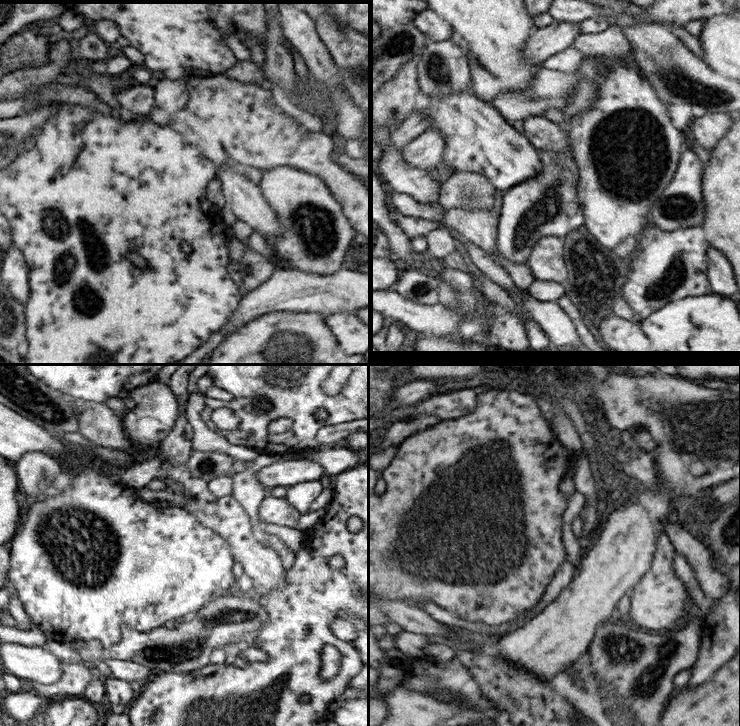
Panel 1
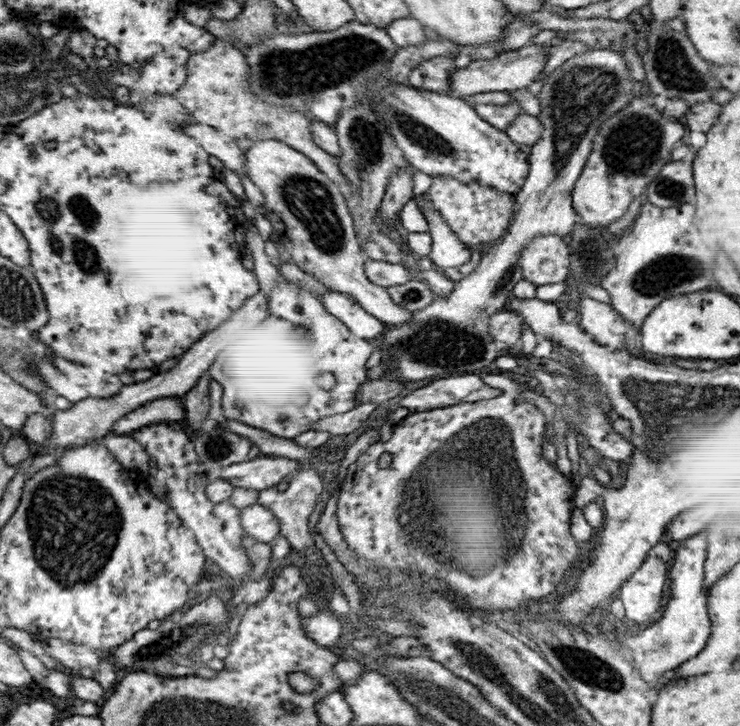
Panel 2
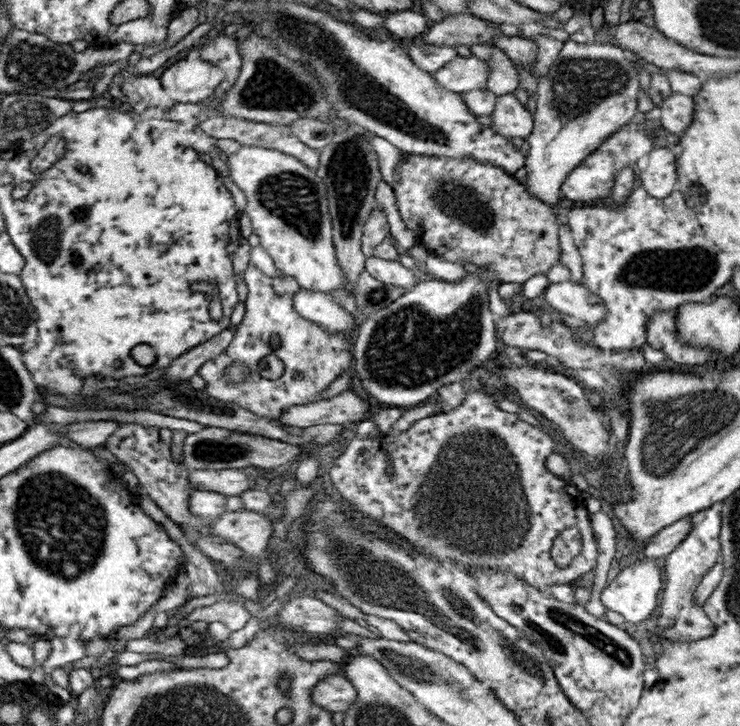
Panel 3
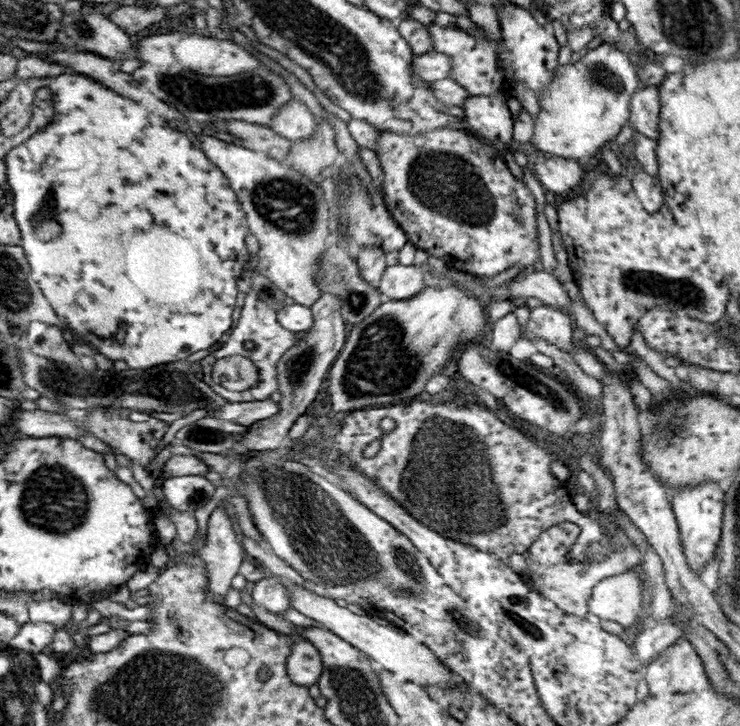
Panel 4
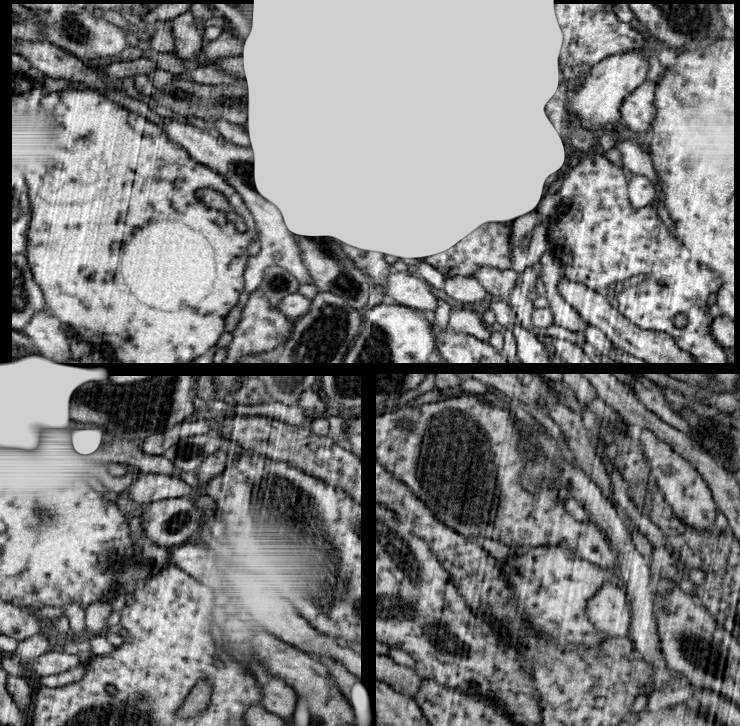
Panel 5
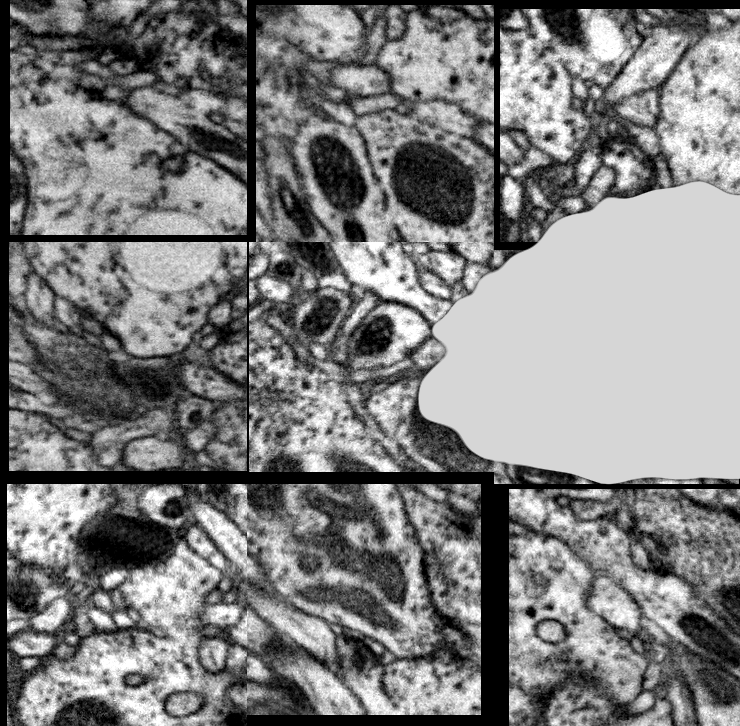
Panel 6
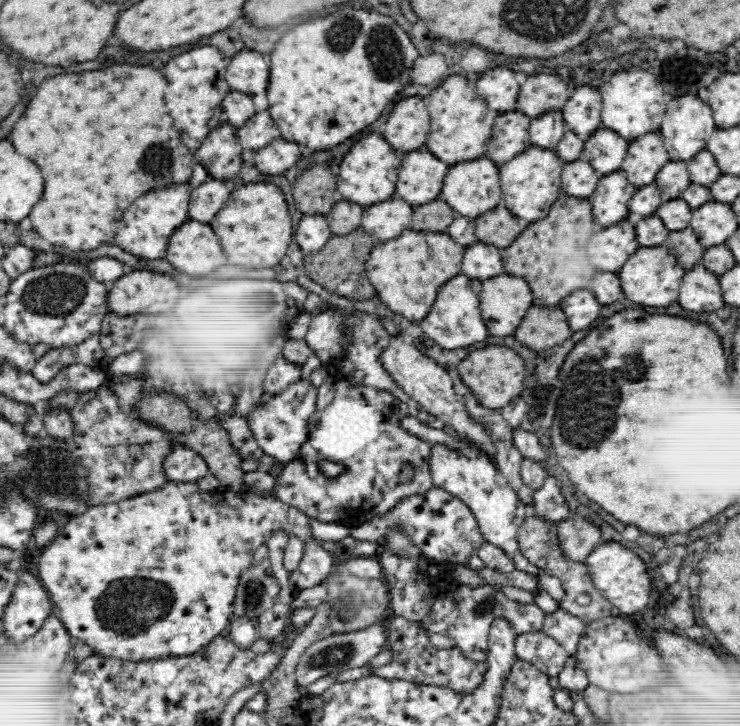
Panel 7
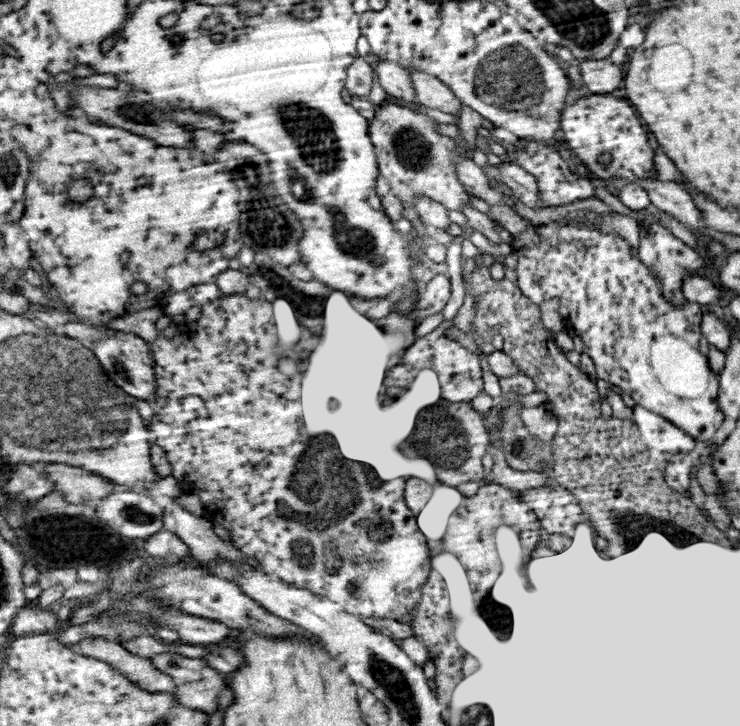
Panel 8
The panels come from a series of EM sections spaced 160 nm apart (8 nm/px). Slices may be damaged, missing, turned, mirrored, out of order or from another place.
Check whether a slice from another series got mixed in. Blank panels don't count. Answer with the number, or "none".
7

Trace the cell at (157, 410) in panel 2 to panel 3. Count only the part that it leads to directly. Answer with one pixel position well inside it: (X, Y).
(96, 434)

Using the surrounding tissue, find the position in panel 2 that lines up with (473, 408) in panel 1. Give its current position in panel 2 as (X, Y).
(477, 397)

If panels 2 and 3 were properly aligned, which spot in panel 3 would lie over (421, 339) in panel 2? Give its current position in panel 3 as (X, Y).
(411, 345)

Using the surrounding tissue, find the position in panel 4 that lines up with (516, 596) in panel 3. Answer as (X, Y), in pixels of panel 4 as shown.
(494, 589)

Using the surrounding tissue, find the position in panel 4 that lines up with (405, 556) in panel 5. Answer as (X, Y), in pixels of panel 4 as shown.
(387, 538)

